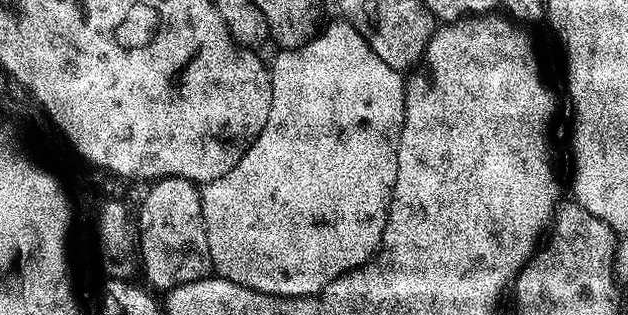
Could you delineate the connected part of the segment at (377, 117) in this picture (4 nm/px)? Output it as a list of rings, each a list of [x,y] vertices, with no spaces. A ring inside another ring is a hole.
[[[347,22],[339,23],[330,25],[328,29],[325,27],[323,31],[312,37],[310,43],[303,44],[300,48],[277,51],[276,61],[271,61],[270,64],[270,71],[272,73],[272,105],[270,106],[270,118],[266,118],[266,126],[262,126],[258,138],[249,146],[246,154],[241,156],[238,166],[234,166],[234,170],[222,174],[222,178],[212,180],[209,184],[203,185],[200,193],[200,206],[204,215],[204,233],[206,234],[206,242],[208,243],[208,253],[212,259],[210,268],[219,279],[241,284],[247,288],[254,289],[255,292],[269,292],[271,296],[286,296],[289,298],[293,296],[315,296],[323,292],[324,287],[330,281],[337,280],[339,276],[344,275],[345,272],[352,271],[353,268],[361,268],[363,264],[367,264],[369,260],[375,257],[378,249],[381,247],[384,238],[384,227],[388,221],[388,205],[392,203],[392,188],[396,184],[396,175],[398,174],[398,146],[400,145],[400,131],[404,125],[404,97],[406,95],[406,87],[404,88],[404,80],[400,77],[403,75],[397,69],[386,66],[386,62],[382,62],[382,58],[378,58],[378,54],[374,54],[374,50],[364,41],[362,34],[358,34],[358,30],[354,25]]]

